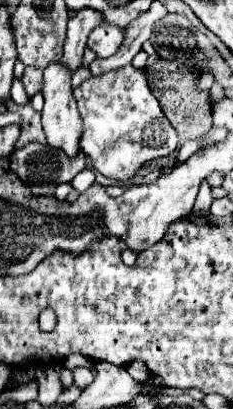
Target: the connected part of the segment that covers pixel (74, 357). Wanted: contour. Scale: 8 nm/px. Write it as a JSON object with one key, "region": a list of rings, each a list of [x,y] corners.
{"region":[[[70,354],[64,360],[64,367],[73,370],[76,367],[91,368],[92,361],[81,354]]]}

